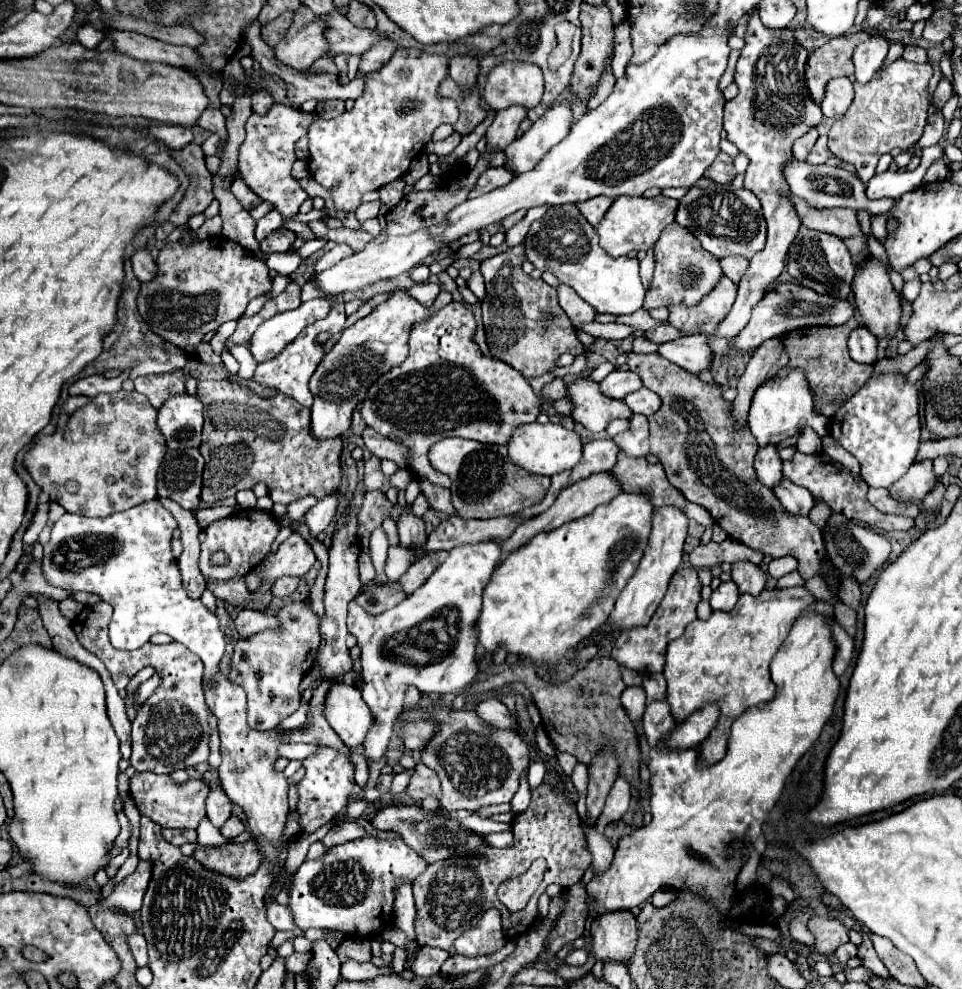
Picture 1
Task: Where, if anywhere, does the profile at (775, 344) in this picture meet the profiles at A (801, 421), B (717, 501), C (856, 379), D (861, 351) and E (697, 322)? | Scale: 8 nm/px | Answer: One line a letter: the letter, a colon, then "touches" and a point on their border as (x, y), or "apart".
A: touches (753, 396)
B: touches (732, 415)
C: touches (786, 350)
D: apart
E: apart

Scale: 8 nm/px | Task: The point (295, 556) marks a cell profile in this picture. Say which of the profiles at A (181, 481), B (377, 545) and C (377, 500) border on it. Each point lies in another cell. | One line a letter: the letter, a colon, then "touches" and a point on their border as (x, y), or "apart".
A: apart
B: apart
C: apart

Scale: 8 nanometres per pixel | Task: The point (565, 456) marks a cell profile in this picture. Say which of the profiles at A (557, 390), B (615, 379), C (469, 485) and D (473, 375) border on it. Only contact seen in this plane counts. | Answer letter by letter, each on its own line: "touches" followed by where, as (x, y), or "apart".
A: apart
B: apart
C: touches (521, 467)
D: touches (517, 427)

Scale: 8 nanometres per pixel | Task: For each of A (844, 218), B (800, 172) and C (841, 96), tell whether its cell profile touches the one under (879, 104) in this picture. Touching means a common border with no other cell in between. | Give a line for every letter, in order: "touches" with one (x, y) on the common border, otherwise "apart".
A: apart
B: touches (860, 178)
C: touches (850, 103)

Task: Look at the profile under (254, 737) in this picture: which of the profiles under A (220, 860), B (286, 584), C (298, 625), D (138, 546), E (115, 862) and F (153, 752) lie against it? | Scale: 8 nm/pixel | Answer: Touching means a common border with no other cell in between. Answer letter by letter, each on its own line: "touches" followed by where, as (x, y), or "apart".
A: touches (259, 847)
B: apart
C: touches (246, 707)
D: touches (210, 680)
E: apart
F: touches (204, 699)

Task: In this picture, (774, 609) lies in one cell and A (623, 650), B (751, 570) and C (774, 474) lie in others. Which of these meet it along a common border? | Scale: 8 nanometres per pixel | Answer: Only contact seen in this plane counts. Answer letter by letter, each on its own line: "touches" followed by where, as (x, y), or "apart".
A: touches (674, 639)
B: touches (751, 593)
C: apart

